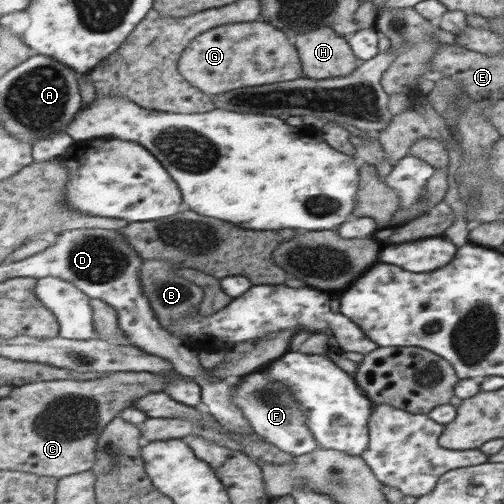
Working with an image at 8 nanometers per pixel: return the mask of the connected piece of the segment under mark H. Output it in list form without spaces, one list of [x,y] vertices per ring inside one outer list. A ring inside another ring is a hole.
[[[319,28],[308,34],[301,34],[295,38],[305,76],[315,80],[325,80],[347,74],[357,66],[355,57],[347,44],[347,37],[335,33],[333,28]]]

